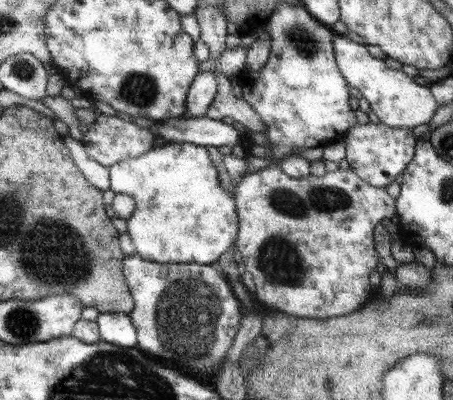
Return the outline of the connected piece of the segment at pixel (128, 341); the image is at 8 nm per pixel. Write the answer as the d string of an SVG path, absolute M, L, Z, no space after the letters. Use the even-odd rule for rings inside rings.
M100 313L96 323L101 341L121 347L137 347L137 331L128 314Z

